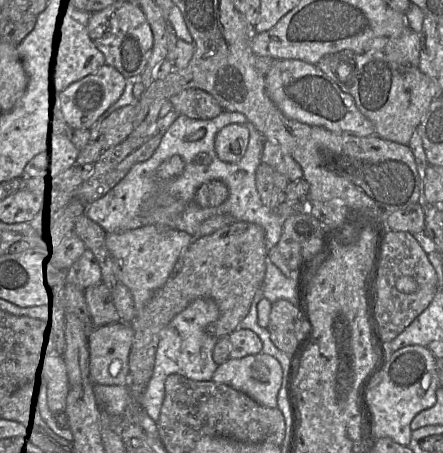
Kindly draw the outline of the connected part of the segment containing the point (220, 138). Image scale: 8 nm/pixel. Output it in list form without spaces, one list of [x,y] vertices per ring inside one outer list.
[[[231,123],[216,134],[215,152],[221,161],[235,163],[244,156],[248,143],[248,128],[243,124]]]

